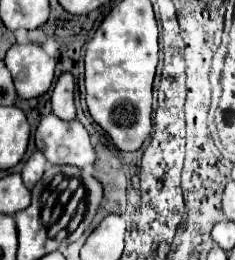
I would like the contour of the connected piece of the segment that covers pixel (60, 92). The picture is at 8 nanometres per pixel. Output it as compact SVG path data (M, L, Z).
M62 73L62 77L56 81L56 87L52 93L52 113L64 121L76 119L74 77L70 73Z

